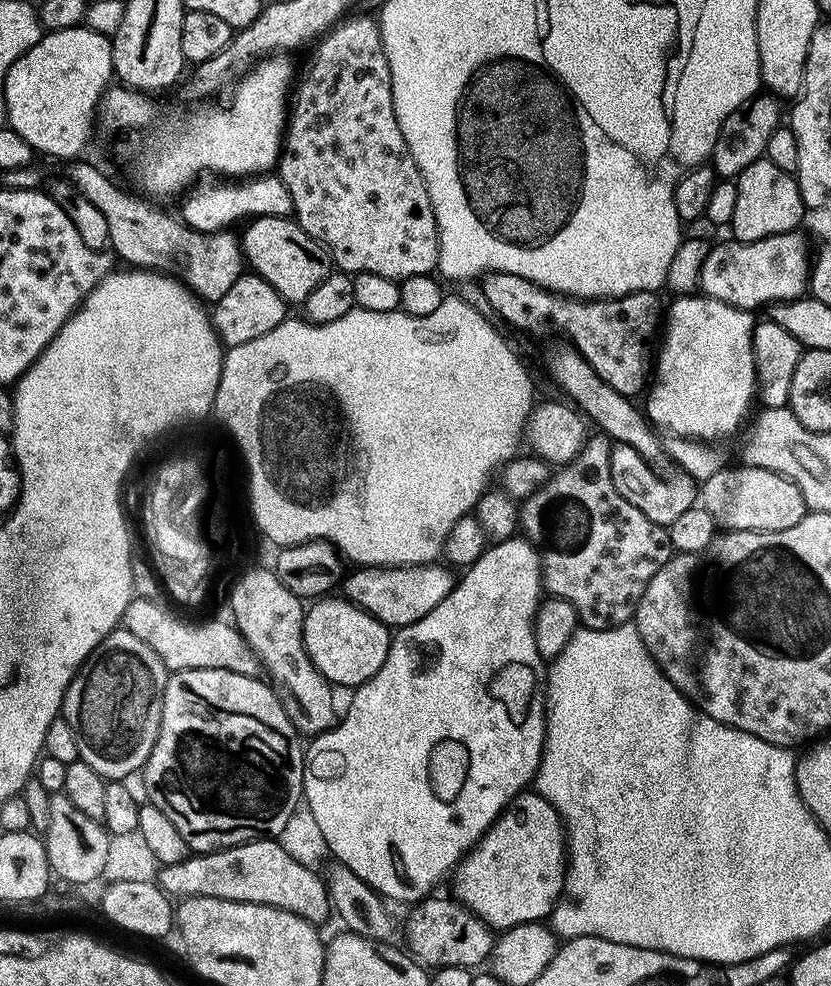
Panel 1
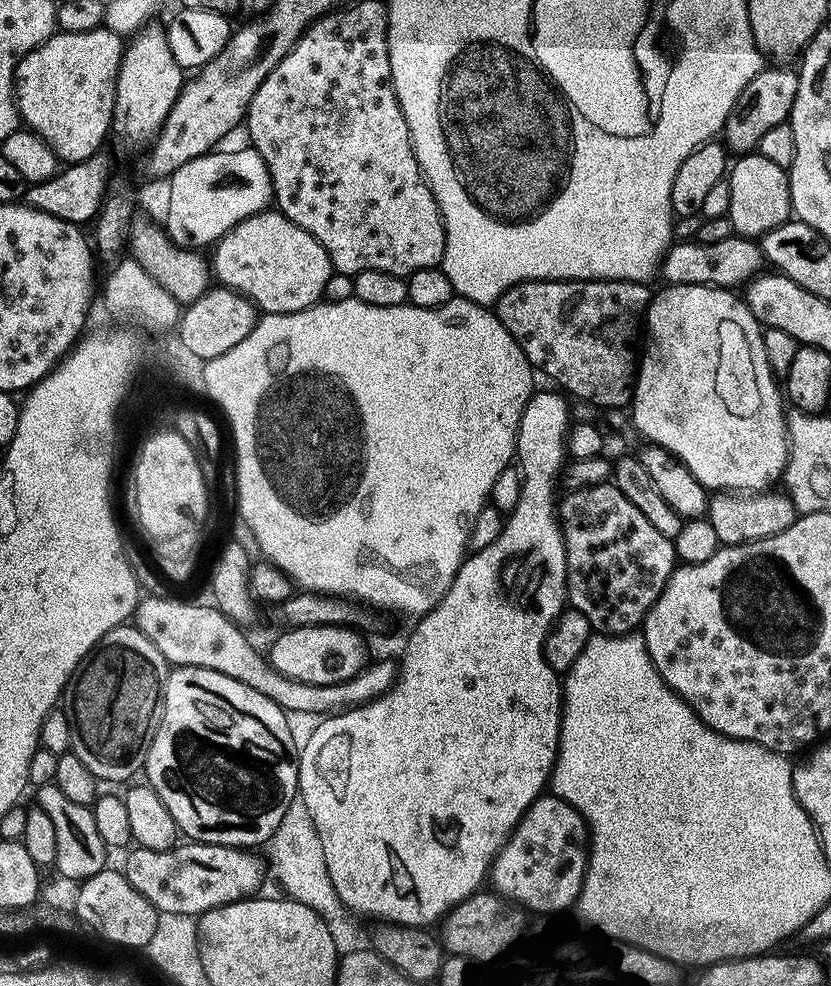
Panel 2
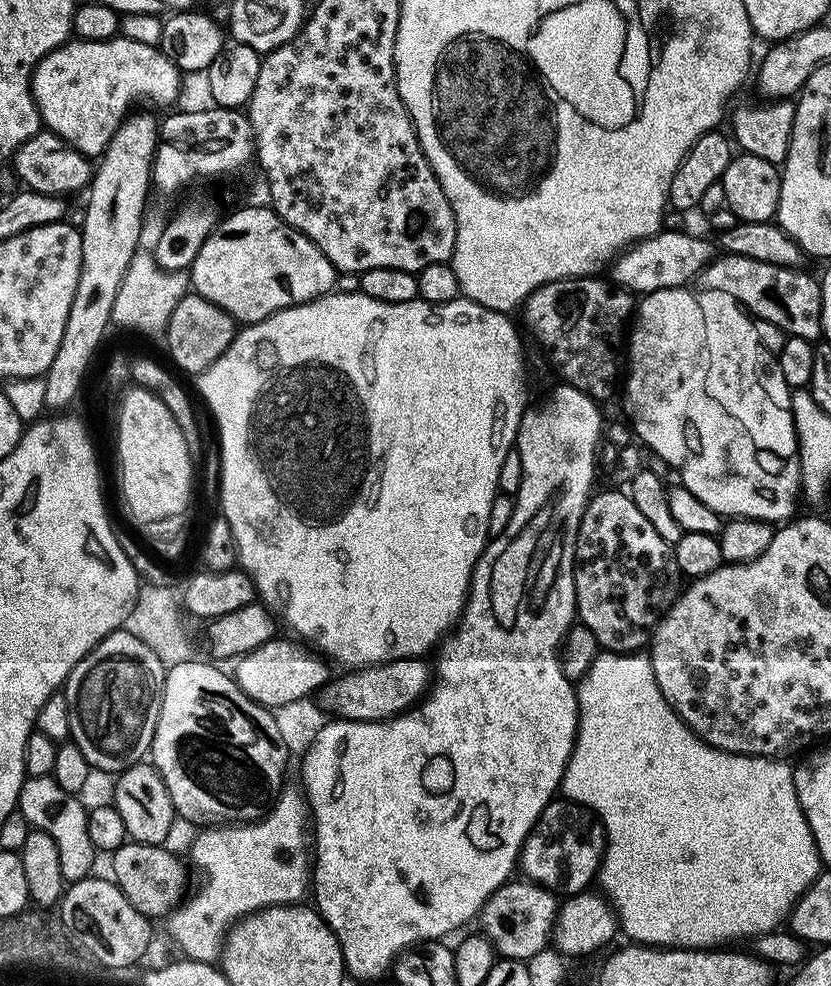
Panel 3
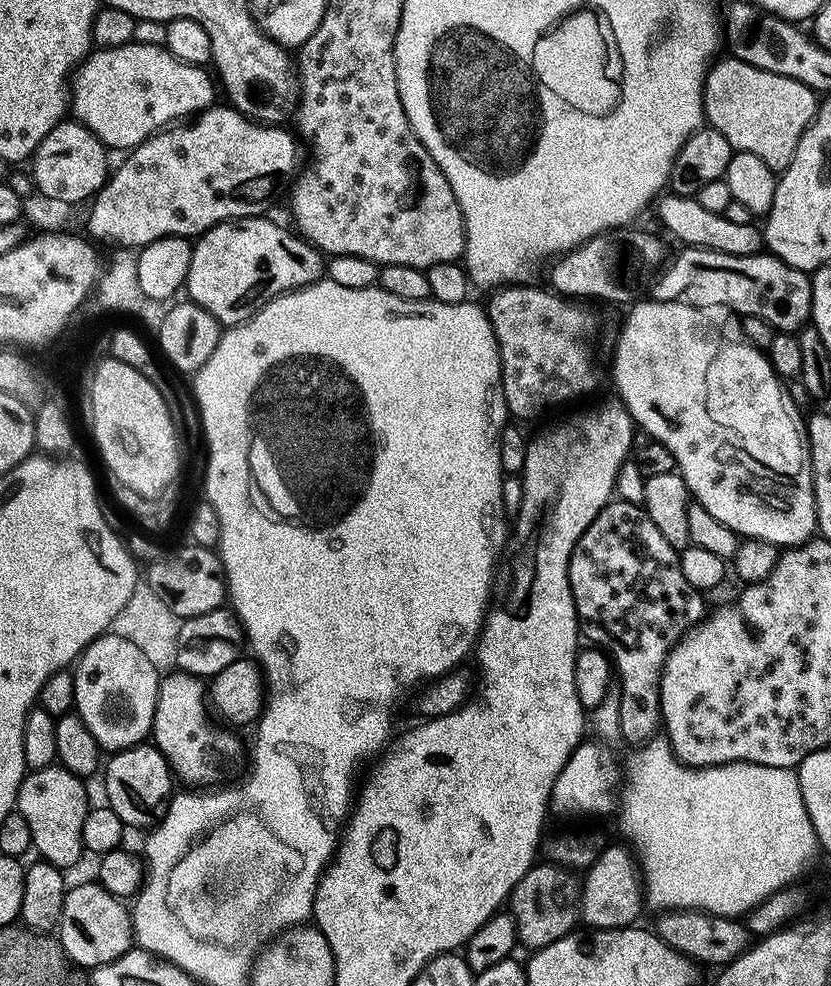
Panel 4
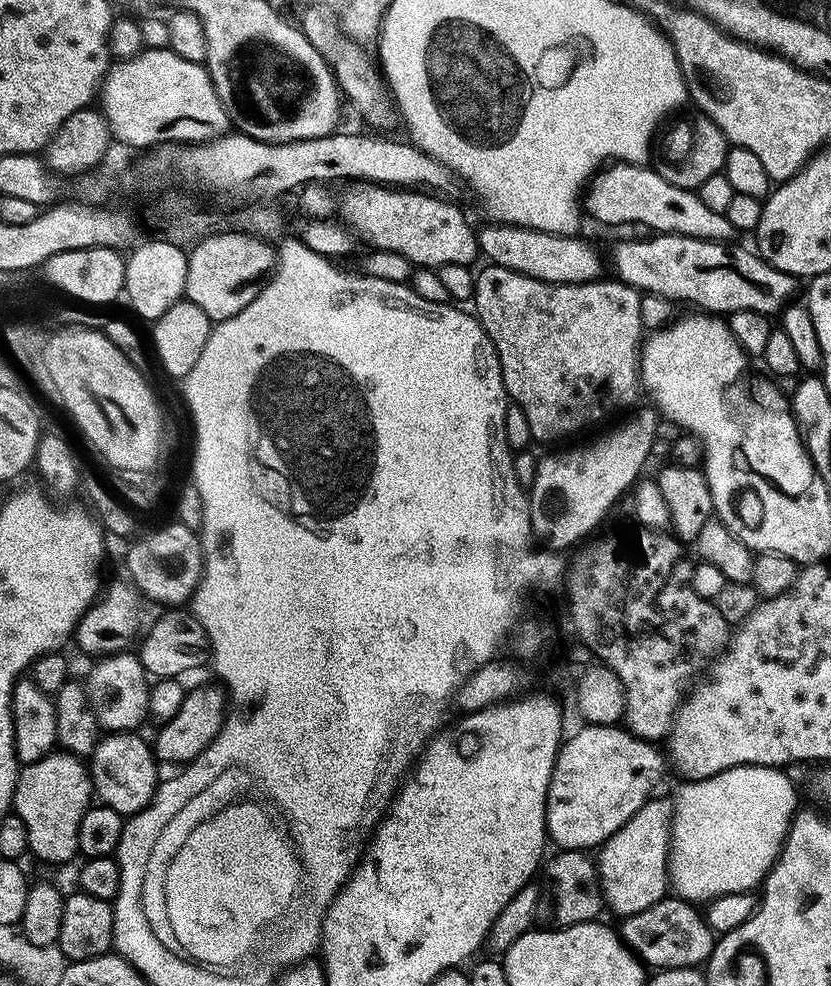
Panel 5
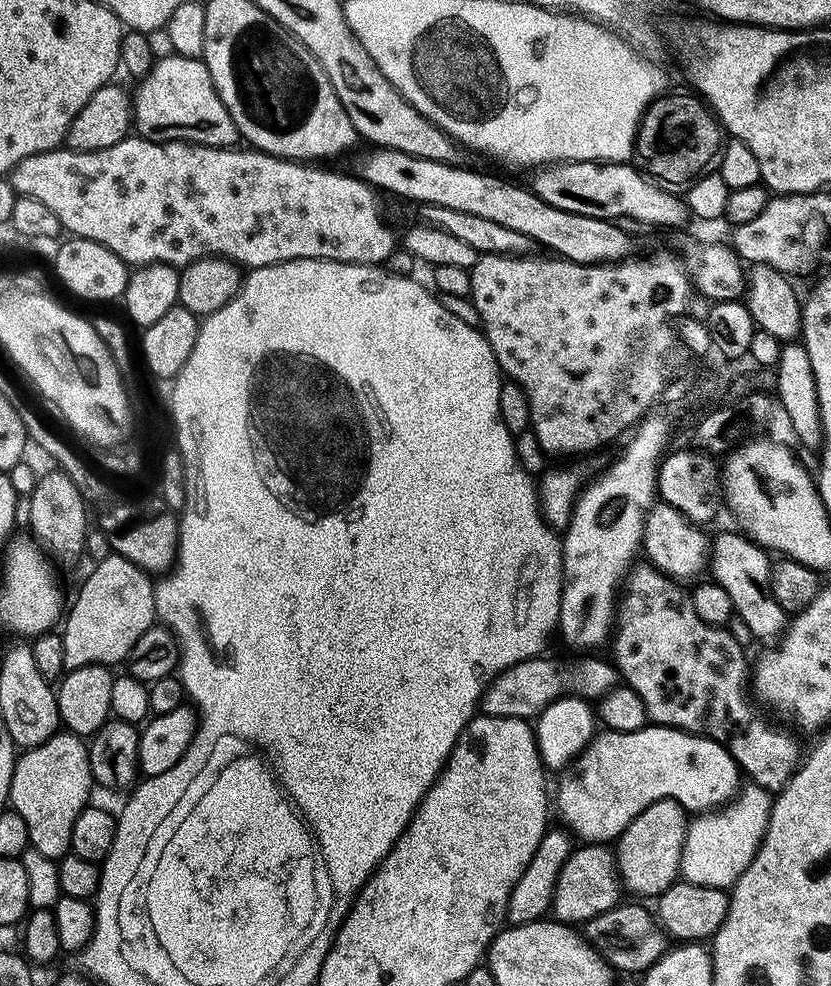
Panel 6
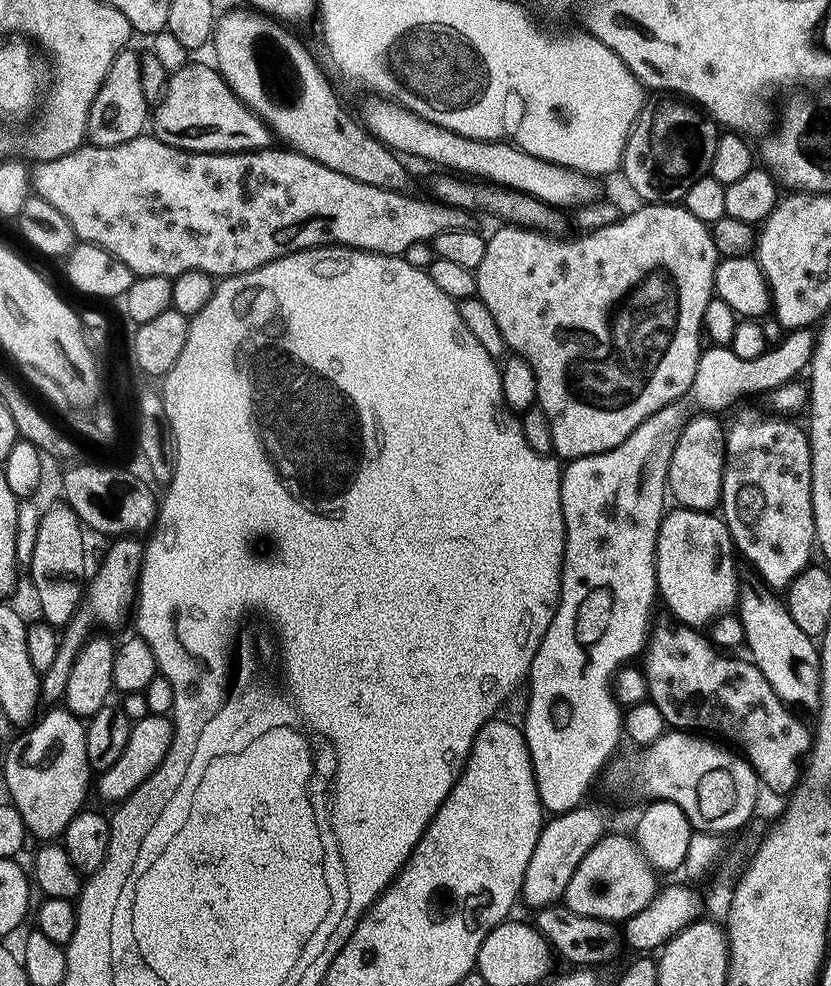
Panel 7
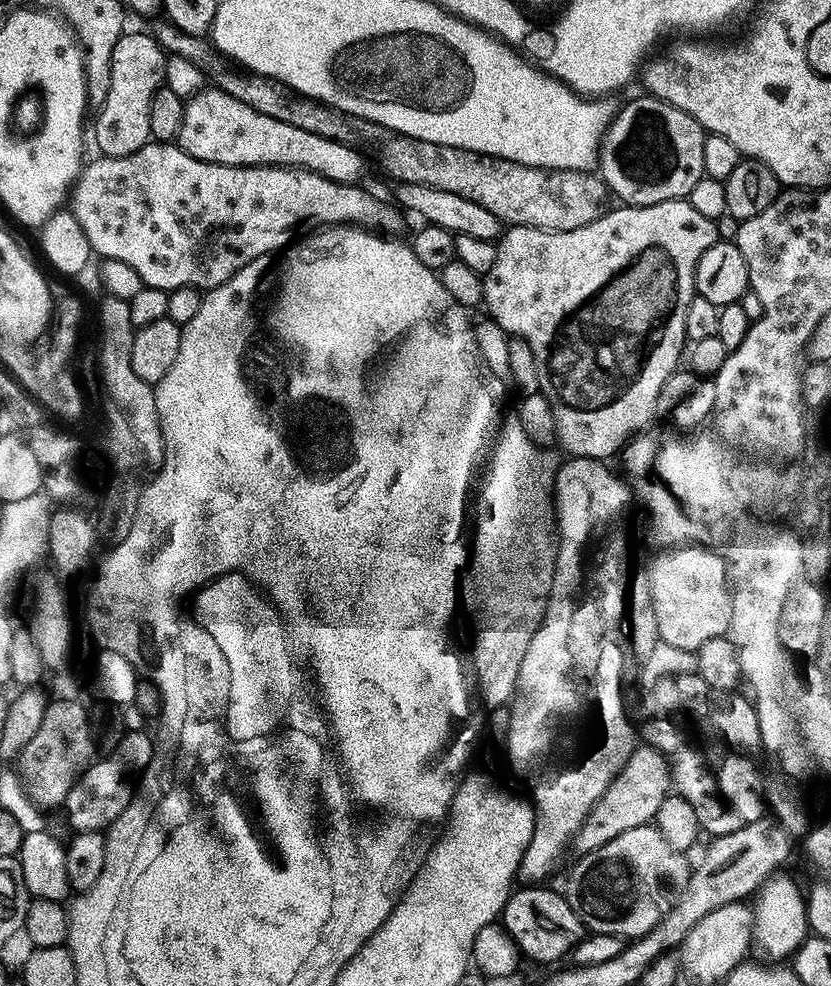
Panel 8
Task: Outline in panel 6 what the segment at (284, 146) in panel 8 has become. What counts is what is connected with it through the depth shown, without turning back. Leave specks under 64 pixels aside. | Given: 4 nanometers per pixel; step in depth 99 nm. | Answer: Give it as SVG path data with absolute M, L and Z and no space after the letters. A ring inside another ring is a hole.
M164 54L153 63L152 69L147 76L139 81L140 84L134 91L132 102L132 114L134 117L134 128L145 140L167 142L170 140L182 140L185 142L195 141L198 137L199 143L211 148L231 148L237 143L238 133L222 98L212 85L212 79L208 73L203 59L191 56L177 56L175 54Z

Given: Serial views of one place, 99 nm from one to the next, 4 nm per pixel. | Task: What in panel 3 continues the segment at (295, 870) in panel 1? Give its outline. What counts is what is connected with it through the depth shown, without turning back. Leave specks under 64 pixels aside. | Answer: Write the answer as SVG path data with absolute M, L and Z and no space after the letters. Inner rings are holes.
M129 842L123 844L117 852L111 853L111 879L126 894L130 906L149 918L167 917L185 899L188 888L188 872L184 864L167 847L159 844L138 844Z

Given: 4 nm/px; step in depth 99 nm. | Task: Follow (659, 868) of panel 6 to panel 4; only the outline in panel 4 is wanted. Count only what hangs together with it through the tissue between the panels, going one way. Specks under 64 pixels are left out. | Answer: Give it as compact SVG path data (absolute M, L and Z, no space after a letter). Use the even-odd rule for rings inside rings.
M605 847L595 864L587 869L585 876L588 877L582 880L578 912L583 923L584 920L588 923L589 929L631 928L639 921L636 919L640 916L640 907L645 907L646 897L641 877L634 867L633 855L627 847L624 848ZM632 864L634 869L632 869Z

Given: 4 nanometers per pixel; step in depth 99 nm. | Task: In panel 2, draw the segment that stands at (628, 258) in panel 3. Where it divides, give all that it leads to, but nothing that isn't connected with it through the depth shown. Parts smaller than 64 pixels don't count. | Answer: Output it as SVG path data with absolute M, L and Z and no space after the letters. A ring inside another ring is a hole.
M733 234L725 240L715 241L712 244L697 242L690 242L690 244L673 243L662 257L662 276L664 272L665 281L668 284L711 284L713 288L736 290L747 285L748 281L761 271L760 264L763 265L764 263L764 255L760 253L760 245L755 239Z

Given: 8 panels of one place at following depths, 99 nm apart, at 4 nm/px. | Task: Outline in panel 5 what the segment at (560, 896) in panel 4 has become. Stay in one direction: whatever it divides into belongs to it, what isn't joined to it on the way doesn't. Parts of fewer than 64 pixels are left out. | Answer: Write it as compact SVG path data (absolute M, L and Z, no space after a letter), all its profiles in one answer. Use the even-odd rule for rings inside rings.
M560 850L555 853L557 856L548 864L548 892L543 893L542 906L536 909L536 920L539 921L545 929L565 928L575 924L585 924L587 920L596 920L599 917L601 908L605 907L603 895L600 890L600 874L596 870L596 860L593 859L587 851L584 850Z

